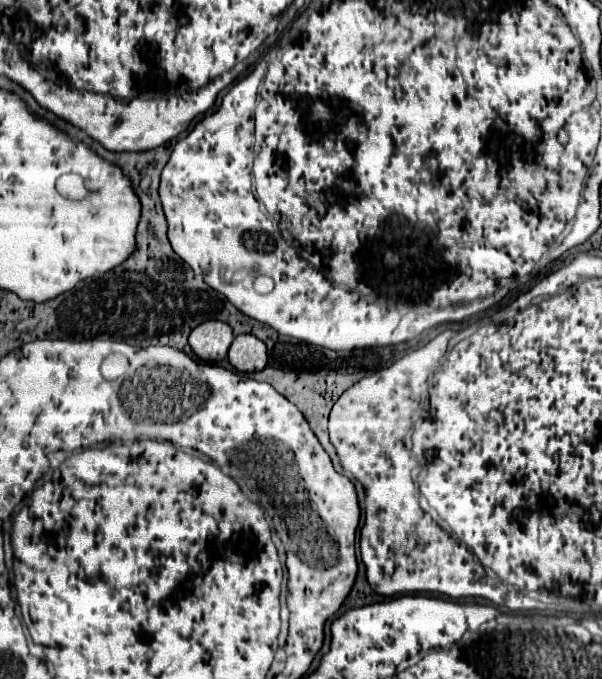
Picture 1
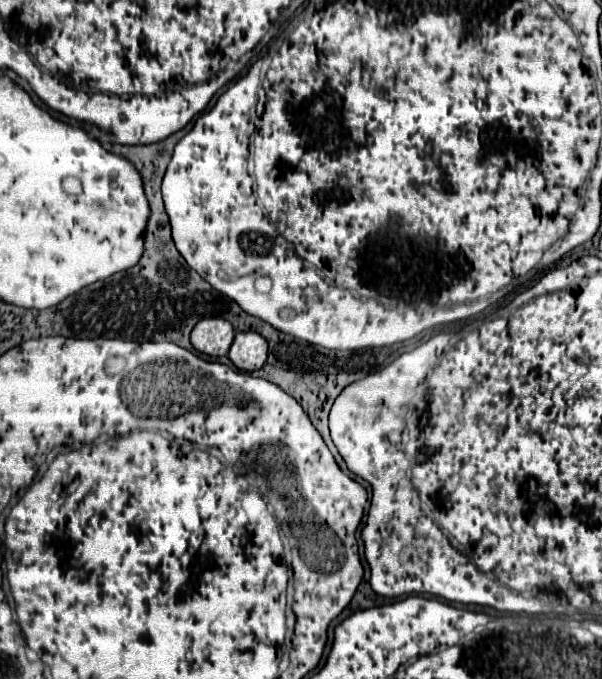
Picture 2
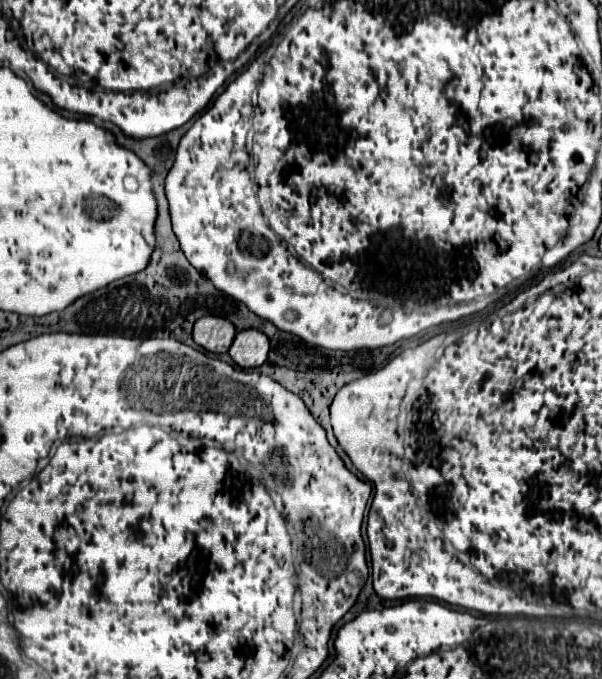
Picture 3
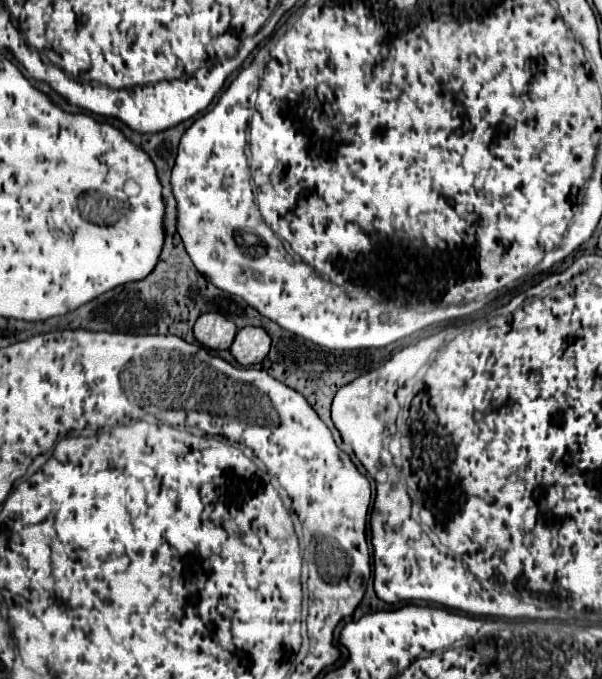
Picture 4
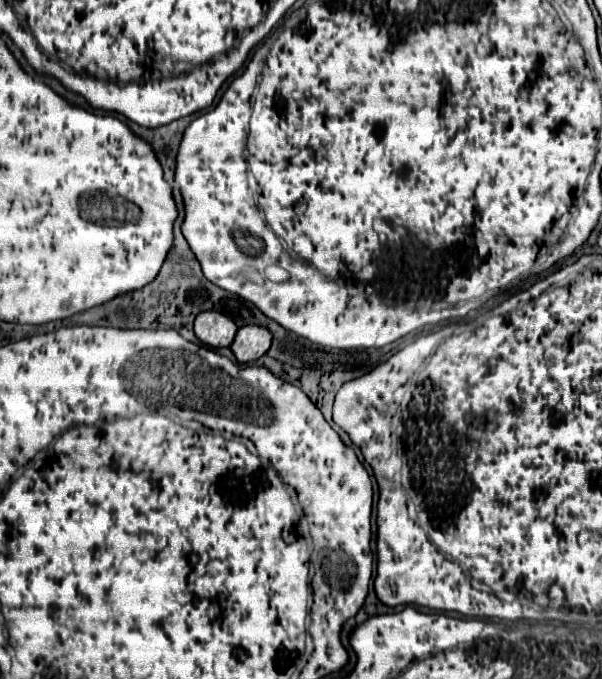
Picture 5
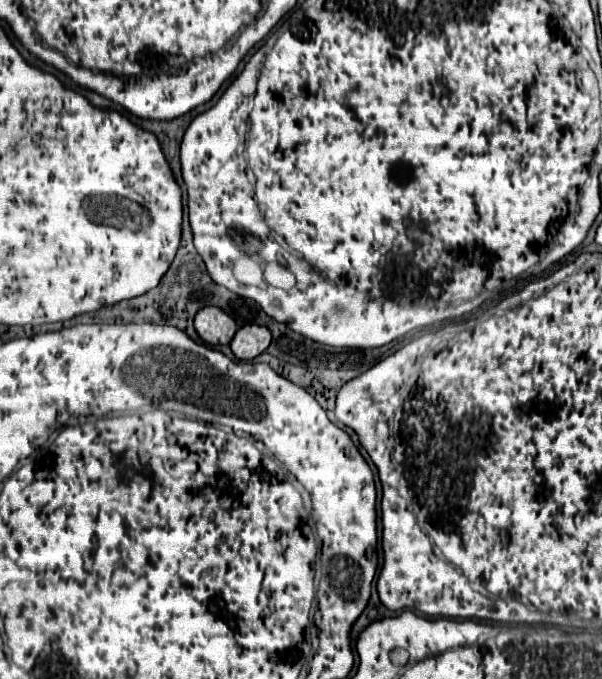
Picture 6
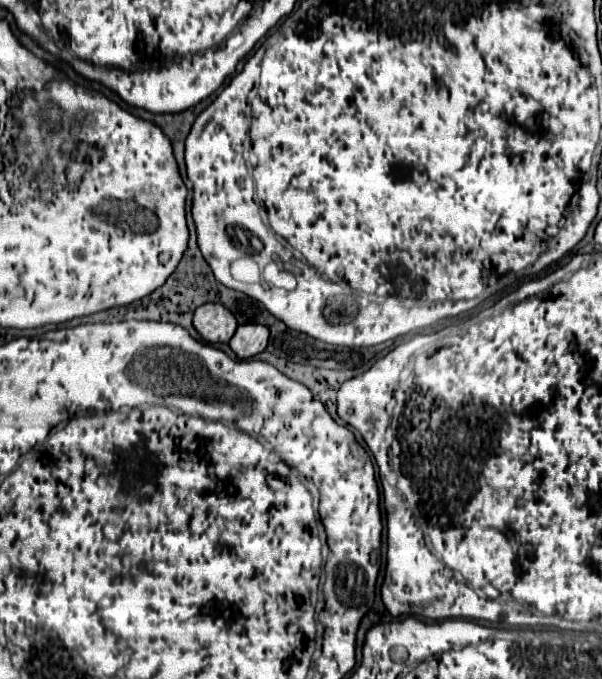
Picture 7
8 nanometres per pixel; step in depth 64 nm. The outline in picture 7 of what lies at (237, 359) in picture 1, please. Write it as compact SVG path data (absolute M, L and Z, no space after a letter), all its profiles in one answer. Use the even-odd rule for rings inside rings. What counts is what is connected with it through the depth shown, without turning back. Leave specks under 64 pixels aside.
M242 324L242 326L238 326L236 334L232 336L230 348L238 358L246 360L246 358L260 354L266 348L268 338L270 338L270 332L268 332L266 326Z

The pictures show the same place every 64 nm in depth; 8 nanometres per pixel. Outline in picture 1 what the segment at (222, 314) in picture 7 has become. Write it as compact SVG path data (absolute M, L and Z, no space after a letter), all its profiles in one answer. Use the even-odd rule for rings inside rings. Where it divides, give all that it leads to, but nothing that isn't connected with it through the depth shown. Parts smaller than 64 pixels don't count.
M204 322L190 334L192 352L204 362L220 362L226 358L234 336L228 324Z

